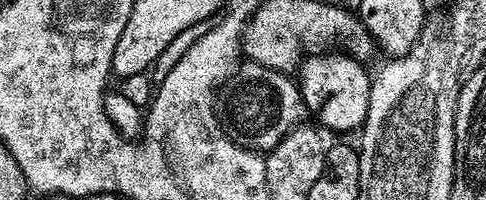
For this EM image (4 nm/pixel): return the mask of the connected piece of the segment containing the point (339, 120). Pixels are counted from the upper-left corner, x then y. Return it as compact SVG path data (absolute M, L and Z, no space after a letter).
M339 50L329 52L332 52L329 56L308 54L303 57L298 69L298 83L304 107L311 115L313 112L321 120L319 123L325 129L333 128L336 132L348 132L351 128L359 129L370 106L372 76L364 69L367 67L361 61Z

